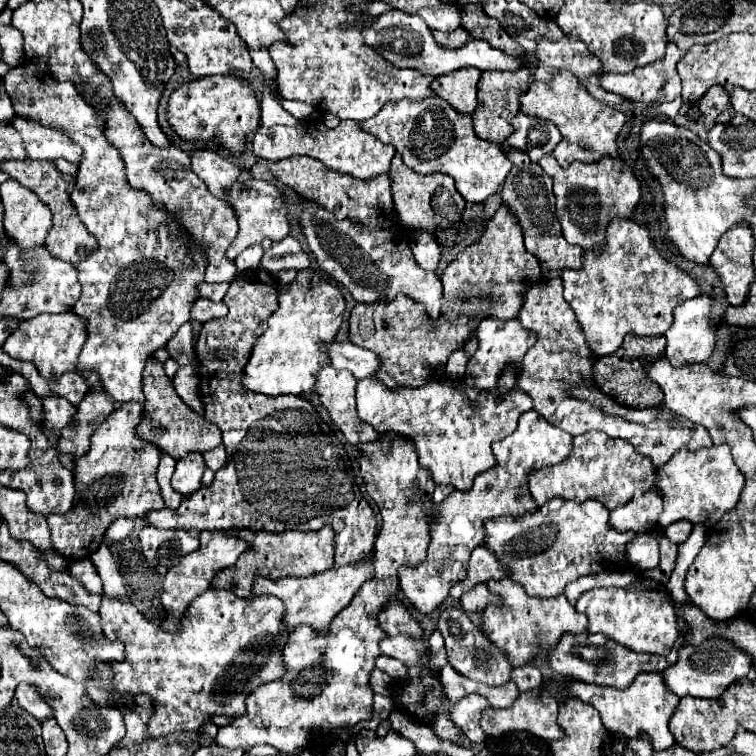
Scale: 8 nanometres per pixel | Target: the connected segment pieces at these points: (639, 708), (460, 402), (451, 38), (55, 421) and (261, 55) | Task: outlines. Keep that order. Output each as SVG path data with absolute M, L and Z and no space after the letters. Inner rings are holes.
M639 673L639 677L635 677L635 681L627 689L599 687L599 685L569 679L563 683L561 697L563 699L575 697L581 699L583 703L593 705L599 711L607 731L623 733L625 737L637 737L639 733L647 733L651 737L655 751L669 749L671 745L675 745L673 733L669 731L669 721L671 721L671 713L675 713L675 705L679 703L679 697L663 685L661 673Z
M361 379L357 383L357 413L379 433L379 439L395 433L413 441L419 465L431 471L435 485L453 485L459 491L467 491L479 473L495 465L491 443L511 435L519 415L529 411L533 401L527 393L517 391L517 387L505 395L497 395L466 383L459 387L453 383L433 381L419 389L403 387L391 391L375 379Z
M461 27L455 29L455 31L449 31L449 33L433 31L433 35L435 35L435 41L437 41L439 45L443 45L443 47L461 47L461 45L465 45L465 41L469 39L467 31L461 29Z
M45 397L43 407L45 407L45 429L47 429L45 435L57 447L57 439L61 435L61 429L71 423L71 417L75 415L77 407L71 405L63 397Z
M249 48L249 54L254 65L263 75L263 83L267 86L272 86L273 79L277 75L276 67L267 49L253 50Z

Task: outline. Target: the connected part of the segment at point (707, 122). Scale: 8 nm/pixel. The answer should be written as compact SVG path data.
M713 85L699 101L685 103L673 121L697 135L705 135L713 125L727 123L731 115L729 93L721 85Z

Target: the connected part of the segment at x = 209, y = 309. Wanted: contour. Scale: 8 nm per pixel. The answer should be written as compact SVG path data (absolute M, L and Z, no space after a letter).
M197 299L191 309L191 317L197 319L199 323L205 323L215 317L225 317L225 315L227 315L227 305L223 301L215 303L215 301L207 301L207 299Z

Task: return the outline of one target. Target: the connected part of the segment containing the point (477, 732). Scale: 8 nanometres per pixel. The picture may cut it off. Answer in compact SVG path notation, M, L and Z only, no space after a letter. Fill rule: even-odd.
M477 693L465 695L463 699L459 699L451 707L451 719L455 721L457 727L463 729L463 735L471 743L483 743L485 741L485 733L479 725L479 719L481 719L481 711L487 709L487 707L489 707L487 699L477 695Z

